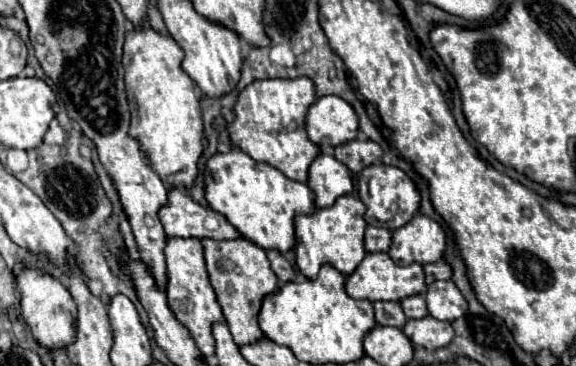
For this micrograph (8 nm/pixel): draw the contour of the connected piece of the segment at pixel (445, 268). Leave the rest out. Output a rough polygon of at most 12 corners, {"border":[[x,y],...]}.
{"border":[[445,261],[429,263],[425,281],[431,285],[439,279],[451,279],[451,267]]}

